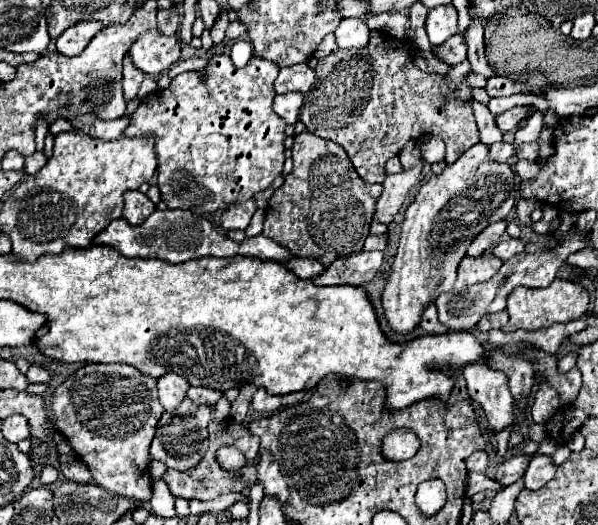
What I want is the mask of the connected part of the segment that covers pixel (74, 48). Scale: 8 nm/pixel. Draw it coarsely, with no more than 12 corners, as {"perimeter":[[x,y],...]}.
{"perimeter":[[78,22],[58,36],[56,50],[78,56],[102,22]]}

